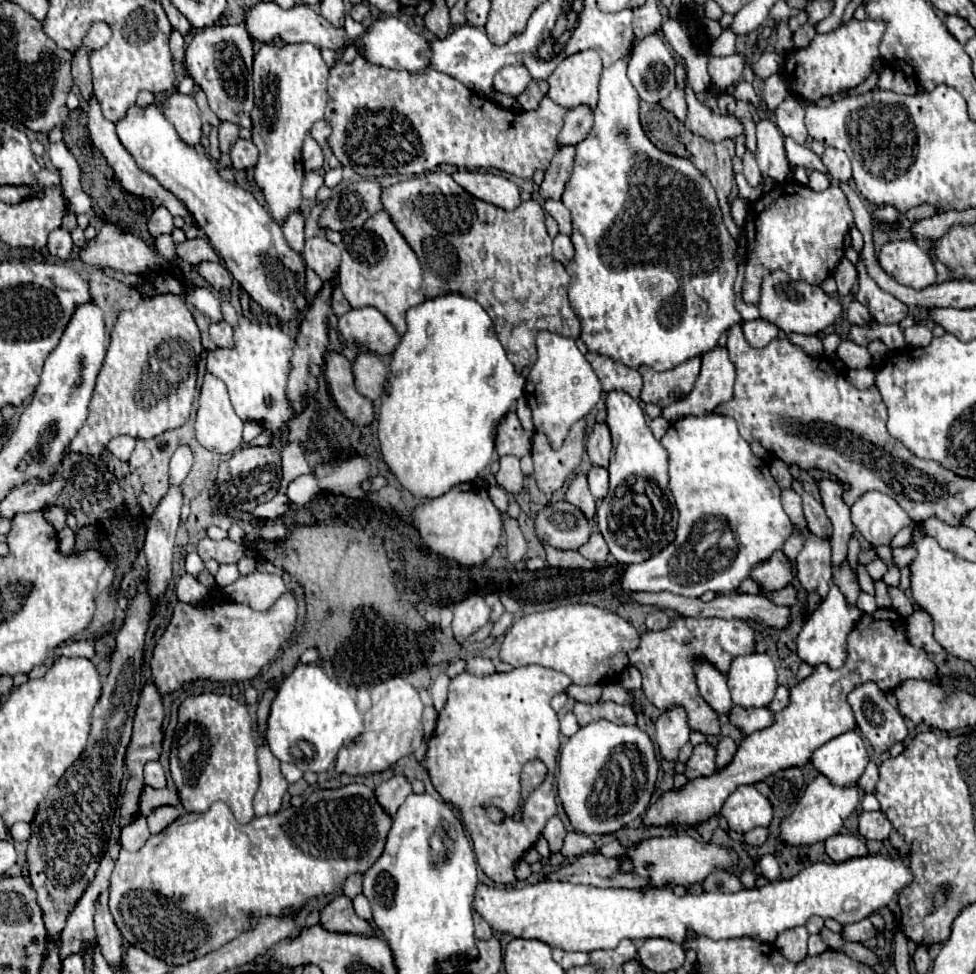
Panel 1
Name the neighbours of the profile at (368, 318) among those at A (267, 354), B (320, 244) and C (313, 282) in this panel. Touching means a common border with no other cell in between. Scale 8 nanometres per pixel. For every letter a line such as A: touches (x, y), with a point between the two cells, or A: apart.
A: apart
B: apart
C: apart

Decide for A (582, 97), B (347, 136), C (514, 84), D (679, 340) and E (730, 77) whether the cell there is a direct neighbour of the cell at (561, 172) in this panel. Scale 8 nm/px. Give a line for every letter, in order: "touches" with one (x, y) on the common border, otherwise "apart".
A: apart
B: touches (552, 158)
C: apart
D: touches (571, 173)
E: apart

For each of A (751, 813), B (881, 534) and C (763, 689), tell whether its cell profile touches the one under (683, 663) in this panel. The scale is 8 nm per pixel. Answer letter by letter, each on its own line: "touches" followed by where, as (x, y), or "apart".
A: apart
B: apart
C: touches (737, 656)

